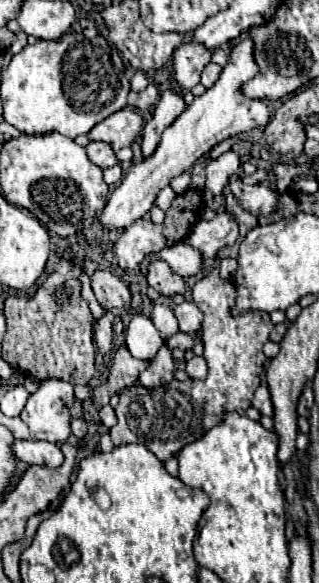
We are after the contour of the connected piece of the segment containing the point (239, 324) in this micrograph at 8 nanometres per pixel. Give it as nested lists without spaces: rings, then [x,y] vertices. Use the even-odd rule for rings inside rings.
[[[217,269],[195,283],[193,301],[203,311],[203,357],[209,367],[207,379],[187,379],[185,383],[171,381],[171,389],[147,389],[141,385],[125,389],[115,407],[117,425],[109,429],[115,445],[141,443],[151,449],[159,461],[165,461],[171,455],[177,455],[187,443],[199,439],[207,429],[221,423],[225,411],[237,411],[243,415],[251,405],[253,391],[261,383],[267,359],[263,355],[263,345],[273,329],[269,313],[245,311],[233,315],[231,309],[237,301],[237,291],[231,281],[219,277]]]

